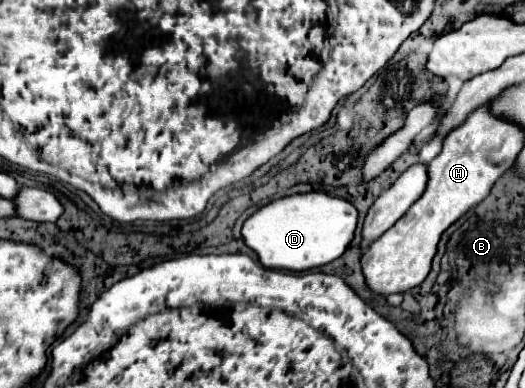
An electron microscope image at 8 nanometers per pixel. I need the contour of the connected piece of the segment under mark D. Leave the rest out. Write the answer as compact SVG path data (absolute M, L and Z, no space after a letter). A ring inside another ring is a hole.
M313 191L271 201L255 211L243 225L245 243L259 255L259 261L269 269L309 271L339 259L353 241L357 229L357 209L339 197Z

